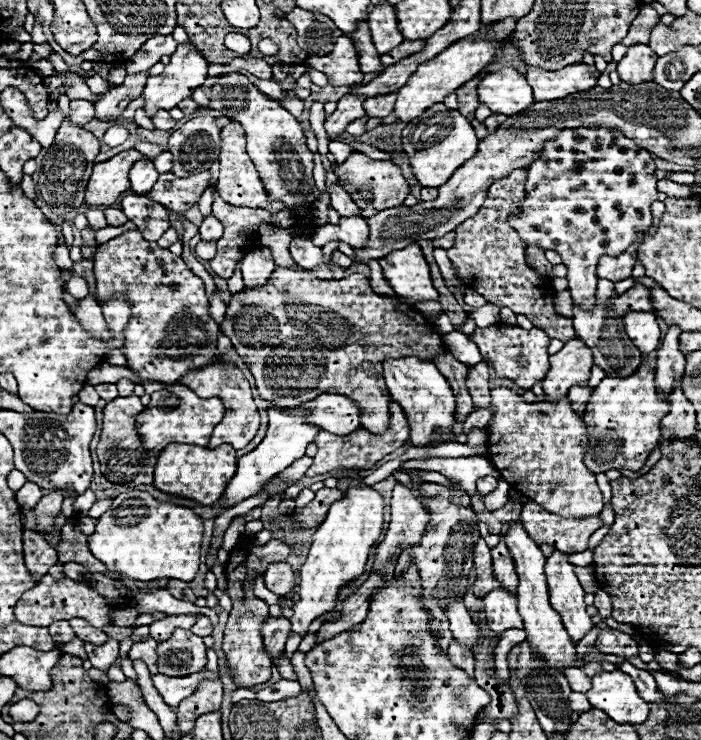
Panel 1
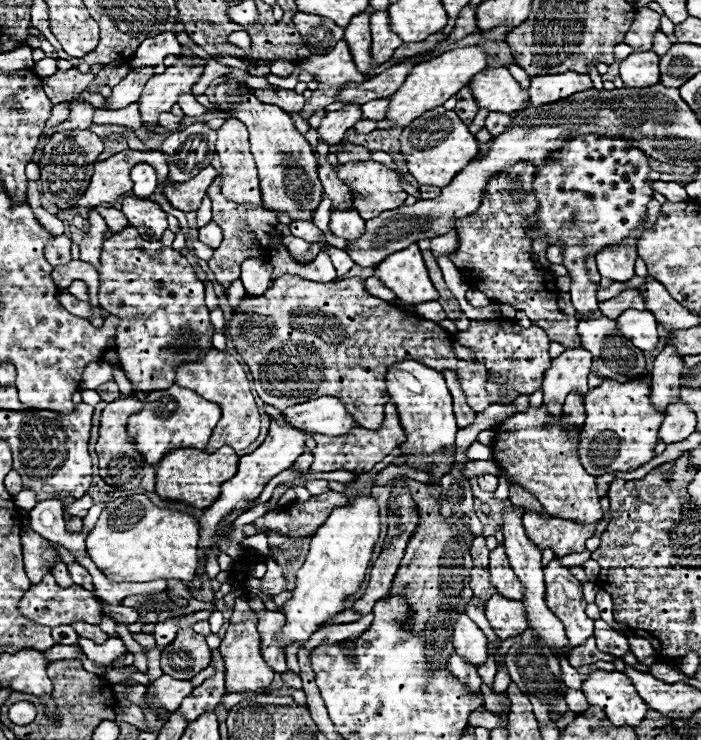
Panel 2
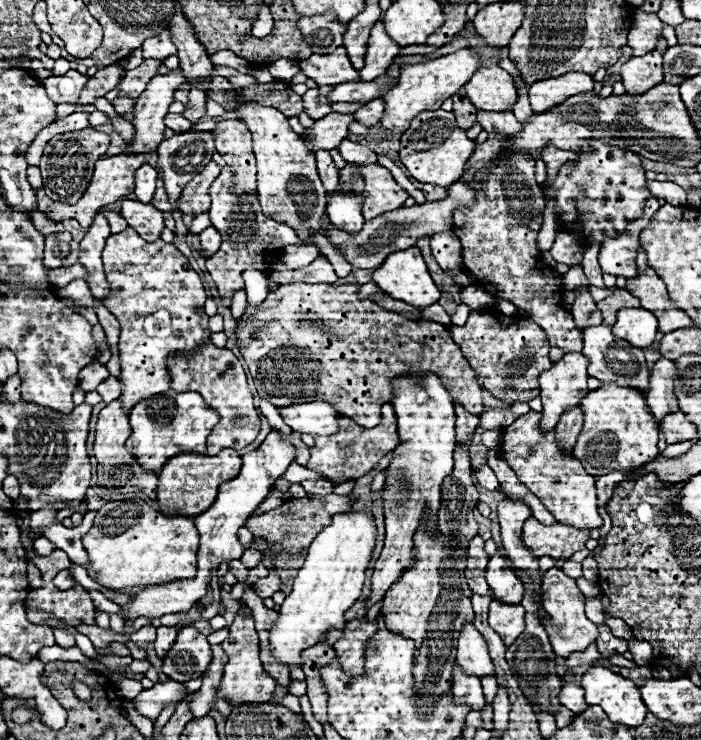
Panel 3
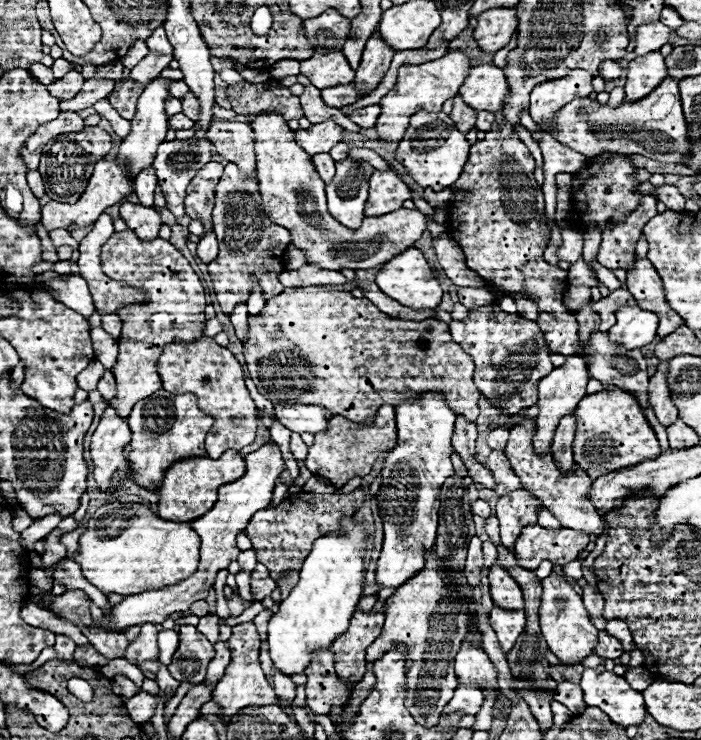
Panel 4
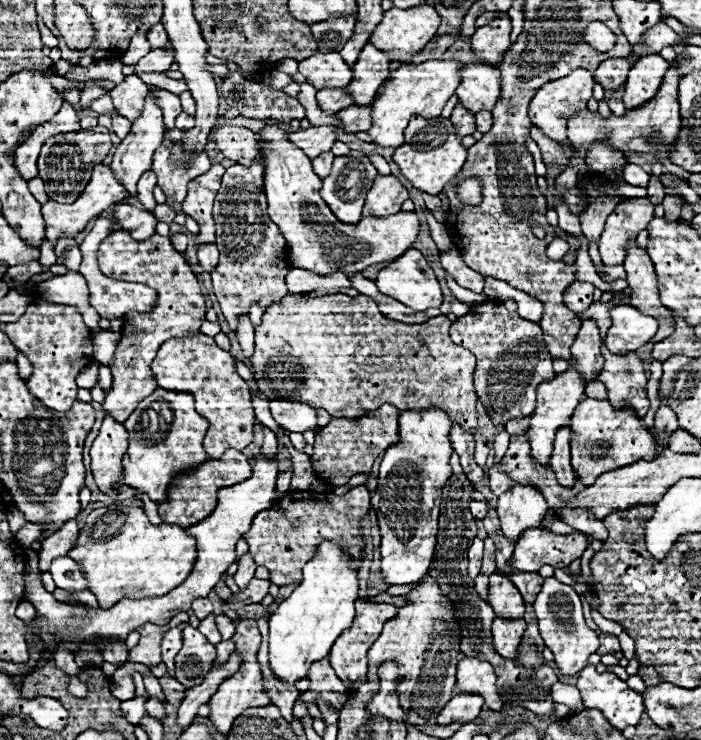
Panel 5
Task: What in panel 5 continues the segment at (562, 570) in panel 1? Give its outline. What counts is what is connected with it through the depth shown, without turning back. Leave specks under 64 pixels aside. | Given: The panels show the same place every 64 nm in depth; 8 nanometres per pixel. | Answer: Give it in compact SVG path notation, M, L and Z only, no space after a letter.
M554 576L546 578L540 594L534 600L534 612L538 616L540 634L546 642L546 646L552 650L554 662L560 668L560 672L566 676L574 676L576 672L580 672L588 664L588 656L598 650L600 640L598 640L596 630L586 626L582 600L574 592L574 588L558 582Z

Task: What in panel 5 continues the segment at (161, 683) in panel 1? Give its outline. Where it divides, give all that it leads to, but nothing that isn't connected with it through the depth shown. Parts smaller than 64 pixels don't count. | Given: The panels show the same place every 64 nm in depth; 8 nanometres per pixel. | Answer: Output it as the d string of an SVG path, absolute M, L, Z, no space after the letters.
M144 696L126 700L126 702L120 704L120 710L124 712L124 716L128 716L128 720L130 720L132 724L138 724L138 722L146 716L146 708L144 708L146 700L148 700L148 698L144 698Z

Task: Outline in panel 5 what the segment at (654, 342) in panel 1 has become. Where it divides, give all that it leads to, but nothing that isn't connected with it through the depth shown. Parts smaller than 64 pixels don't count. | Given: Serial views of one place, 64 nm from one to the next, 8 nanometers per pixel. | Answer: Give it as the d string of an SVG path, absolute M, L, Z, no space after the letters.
M618 304L616 308L612 308L610 316L612 326L606 332L604 344L614 354L638 350L640 346L650 342L658 330L658 320L654 316L646 316L630 304Z

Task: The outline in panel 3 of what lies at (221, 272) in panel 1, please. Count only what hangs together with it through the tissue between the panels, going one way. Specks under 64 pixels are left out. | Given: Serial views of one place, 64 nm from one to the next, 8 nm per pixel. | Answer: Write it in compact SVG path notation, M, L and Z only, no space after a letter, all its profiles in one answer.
M222 168L220 176L212 182L210 188L210 198L212 198L212 208L210 208L210 220L212 226L222 234L222 246L220 250L206 260L206 268L214 278L214 284L220 292L220 298L232 298L232 294L240 288L244 288L242 280L242 270L248 266L256 266L258 270L270 272L272 264L276 262L276 256L284 250L284 246L304 246L302 240L298 240L296 232L280 222L274 222L266 214L262 214L258 200L248 200L248 196L232 196L230 192L232 186L232 172L230 168Z

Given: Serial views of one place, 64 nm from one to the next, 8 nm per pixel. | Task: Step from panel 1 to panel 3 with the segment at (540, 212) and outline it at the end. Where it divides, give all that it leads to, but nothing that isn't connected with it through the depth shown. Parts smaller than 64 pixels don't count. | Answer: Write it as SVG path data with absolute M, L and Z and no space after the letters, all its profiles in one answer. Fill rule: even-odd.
M588 140L590 150L588 152L576 152L578 160L566 162L556 178L552 182L542 182L540 188L546 194L552 192L552 202L554 202L554 214L556 214L556 226L562 232L570 232L572 236L578 238L582 246L596 242L602 244L606 238L616 238L626 230L626 226L640 218L644 212L644 204L650 196L650 190L646 186L646 176L644 176L644 166L640 160L640 154L618 148L618 146L608 146L602 140ZM576 286L574 292L576 292L576 300L572 304L572 316L578 324L578 328L582 330L586 326L600 324L602 318L600 318L600 312L596 308L596 302L592 300L592 294L590 294L588 286Z

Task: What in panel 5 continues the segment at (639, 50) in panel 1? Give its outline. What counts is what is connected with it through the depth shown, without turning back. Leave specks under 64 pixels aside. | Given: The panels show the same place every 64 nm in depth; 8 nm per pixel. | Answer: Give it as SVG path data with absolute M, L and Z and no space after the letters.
M648 54L638 58L636 64L632 64L624 86L626 108L636 108L638 104L646 104L648 100L652 100L668 68L670 68L670 62L666 62L658 54Z

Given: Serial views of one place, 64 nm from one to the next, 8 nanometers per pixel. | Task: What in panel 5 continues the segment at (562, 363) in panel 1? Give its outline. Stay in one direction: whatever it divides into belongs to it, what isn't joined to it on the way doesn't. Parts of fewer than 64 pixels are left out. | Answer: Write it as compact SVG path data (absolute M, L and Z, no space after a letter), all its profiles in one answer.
M568 360L570 366L566 372L562 374L556 374L552 380L548 382L542 382L538 386L538 392L536 392L536 410L532 414L532 420L530 420L530 428L528 428L528 438L530 438L530 448L532 448L532 458L534 460L540 460L540 464L548 464L550 460L550 454L552 454L552 442L554 442L554 434L556 434L556 428L564 426L570 422L572 414L574 414L574 408L580 404L580 400L584 398L584 378L580 376L580 372L576 370L576 362L574 360Z

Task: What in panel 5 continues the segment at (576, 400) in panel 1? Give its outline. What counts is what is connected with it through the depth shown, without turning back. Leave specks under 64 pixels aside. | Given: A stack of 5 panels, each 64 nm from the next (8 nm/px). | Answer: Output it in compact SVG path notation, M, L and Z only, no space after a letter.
M562 426L556 432L556 440L554 440L554 452L550 456L550 464L556 472L556 478L560 480L560 484L568 486L574 480L574 470L570 464L570 426Z

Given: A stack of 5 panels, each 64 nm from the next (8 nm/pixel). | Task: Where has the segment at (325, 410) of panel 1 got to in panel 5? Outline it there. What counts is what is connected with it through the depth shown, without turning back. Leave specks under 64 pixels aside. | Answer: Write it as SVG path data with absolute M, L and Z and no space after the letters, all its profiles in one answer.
M270 400L270 410L278 426L288 432L306 432L318 430L318 412L316 408L302 402L288 400Z

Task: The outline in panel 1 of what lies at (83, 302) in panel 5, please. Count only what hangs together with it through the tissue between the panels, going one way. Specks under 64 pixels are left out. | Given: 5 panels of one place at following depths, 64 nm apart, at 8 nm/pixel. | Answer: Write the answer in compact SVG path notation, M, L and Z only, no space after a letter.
M70 276L70 280L66 282L66 292L72 294L76 300L82 300L88 296L88 284L82 276Z

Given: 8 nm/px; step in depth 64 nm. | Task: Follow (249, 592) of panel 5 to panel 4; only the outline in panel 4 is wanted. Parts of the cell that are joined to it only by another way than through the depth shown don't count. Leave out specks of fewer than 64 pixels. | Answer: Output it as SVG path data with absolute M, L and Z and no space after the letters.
M272 578L252 580L252 594L254 594L254 598L256 598L256 600L262 600L262 598L270 596L274 588L276 588L276 580L272 580Z

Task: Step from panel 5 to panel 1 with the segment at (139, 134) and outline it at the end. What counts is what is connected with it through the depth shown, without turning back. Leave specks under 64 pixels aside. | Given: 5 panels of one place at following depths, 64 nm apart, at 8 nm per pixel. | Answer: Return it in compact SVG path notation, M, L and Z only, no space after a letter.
M178 44L178 48L176 48L176 52L170 56L170 62L166 64L164 72L158 74L158 76L150 76L148 82L146 82L146 86L144 86L144 94L142 94L142 96L144 96L144 100L146 100L146 104L144 104L146 114L150 116L156 108L170 110L170 108L174 108L180 100L190 98L192 92L194 92L198 86L204 84L204 80L206 80L206 76L208 76L208 66L210 66L210 64L206 62L206 58L204 58L192 44Z

